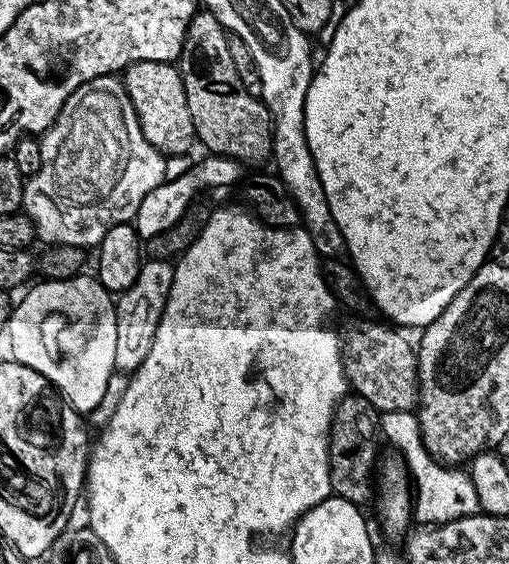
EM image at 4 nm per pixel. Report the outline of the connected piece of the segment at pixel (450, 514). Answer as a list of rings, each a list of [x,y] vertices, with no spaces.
[[[412,411],[385,412],[379,419],[379,429],[382,437],[392,442],[394,449],[403,457],[403,463],[407,466],[407,472],[413,487],[413,518],[416,523],[425,526],[443,526],[446,522],[455,521],[461,517],[469,517],[471,514],[480,513],[477,500],[477,488],[473,488],[473,480],[466,469],[455,464],[444,464],[436,460],[427,451],[421,436],[418,417]]]

